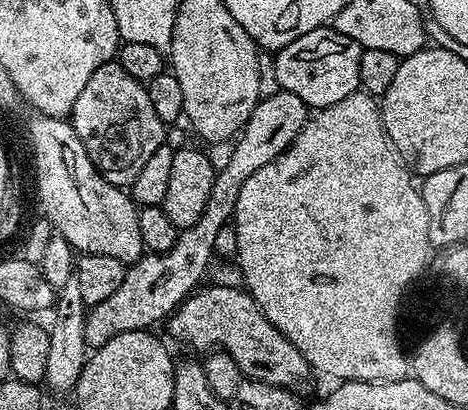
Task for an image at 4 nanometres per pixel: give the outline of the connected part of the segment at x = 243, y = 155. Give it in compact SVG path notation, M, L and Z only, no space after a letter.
M280 90L274 96L260 98L254 107L254 111L250 115L245 125L241 128L236 136L237 144L233 147L233 152L225 159L225 164L220 164L217 176L215 177L215 185L211 185L211 197L207 197L207 209L205 216L199 221L195 221L195 225L184 228L178 234L175 245L166 251L158 251L156 253L146 253L132 264L126 270L123 277L123 285L119 285L119 289L115 289L115 293L111 293L111 297L107 297L107 301L99 301L99 305L95 305L86 314L85 317L85 341L90 348L96 349L107 345L107 341L111 341L111 337L119 337L119 333L131 333L132 331L149 331L153 329L156 323L164 324L169 316L198 290L201 278L206 278L207 272L210 270L211 262L214 260L213 250L217 247L217 238L221 235L221 226L228 224L233 218L233 210L237 204L239 197L239 189L243 185L243 181L247 181L247 177L251 177L251 173L255 173L255 169L259 169L263 165L267 165L271 161L275 161L275 157L279 157L290 147L295 141L295 137L303 129L303 125L311 117L310 108L305 106L303 101L299 101L299 97L295 97L295 93L287 93Z

